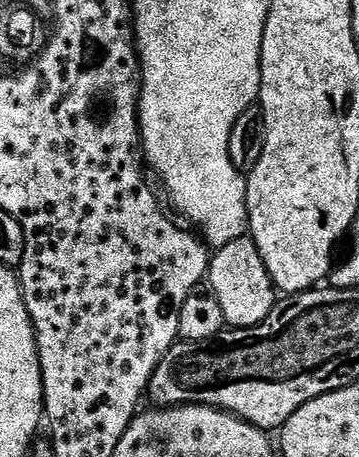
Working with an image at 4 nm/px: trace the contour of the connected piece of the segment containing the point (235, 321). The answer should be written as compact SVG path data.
M250 237L237 241L229 241L229 245L218 248L209 259L209 287L210 294L221 305L224 324L228 328L252 327L275 308L277 302L277 288L269 277L261 255L257 253L257 245Z

